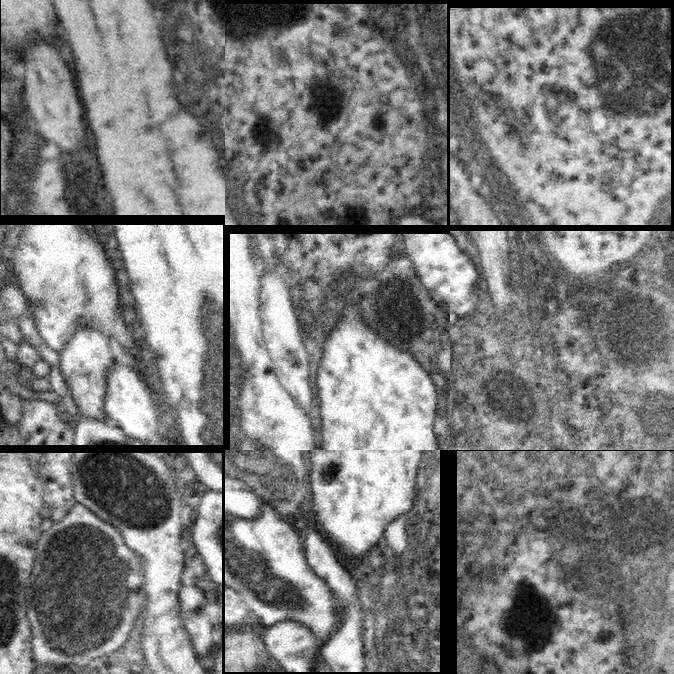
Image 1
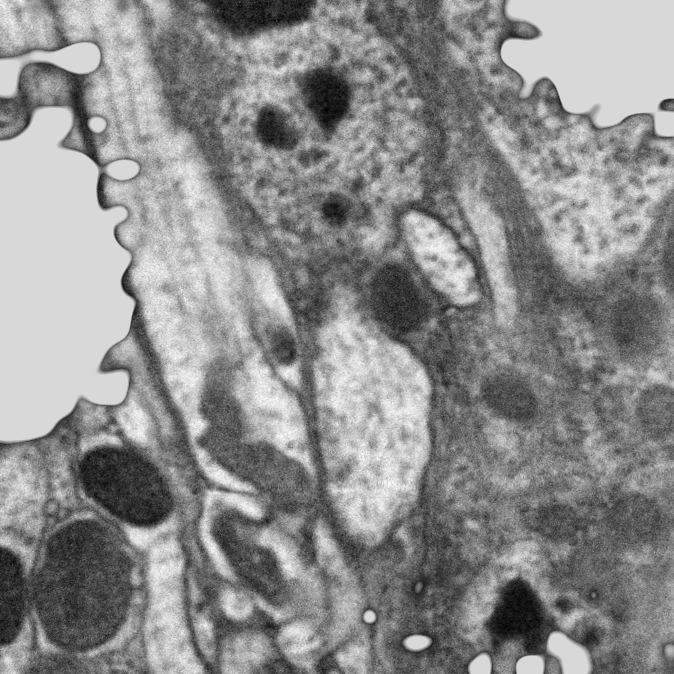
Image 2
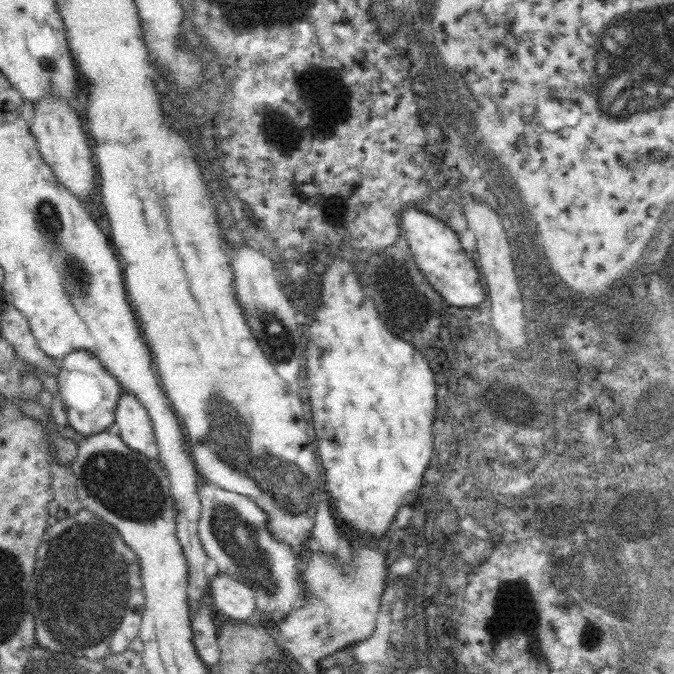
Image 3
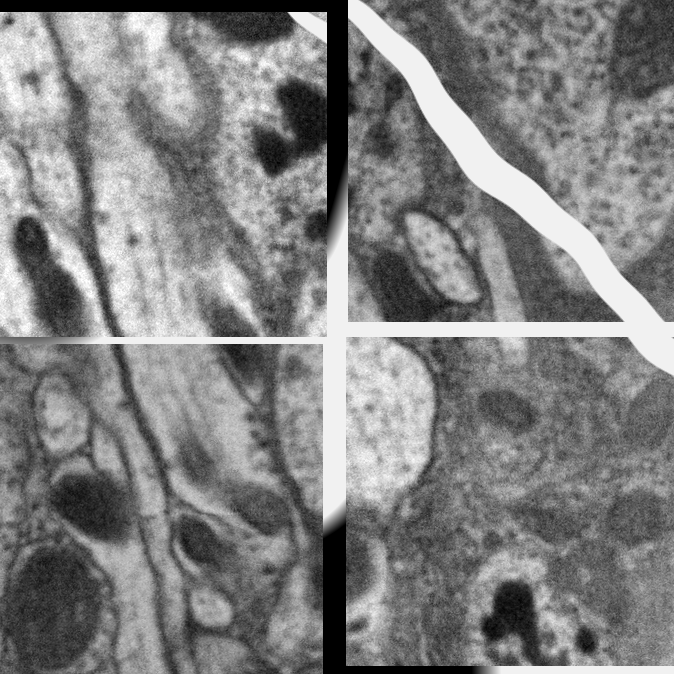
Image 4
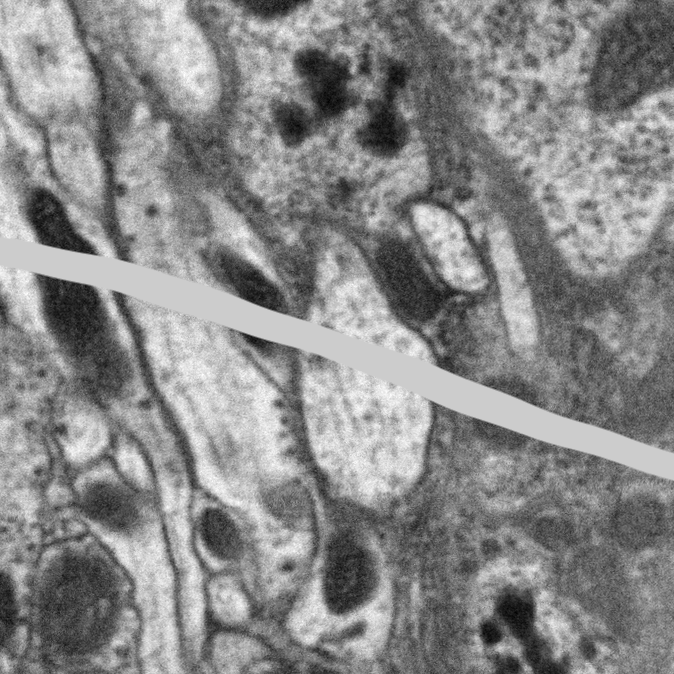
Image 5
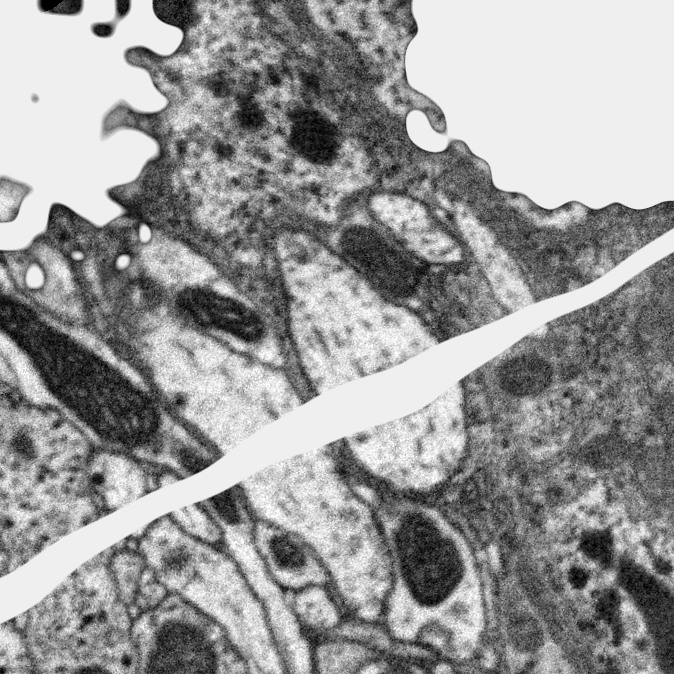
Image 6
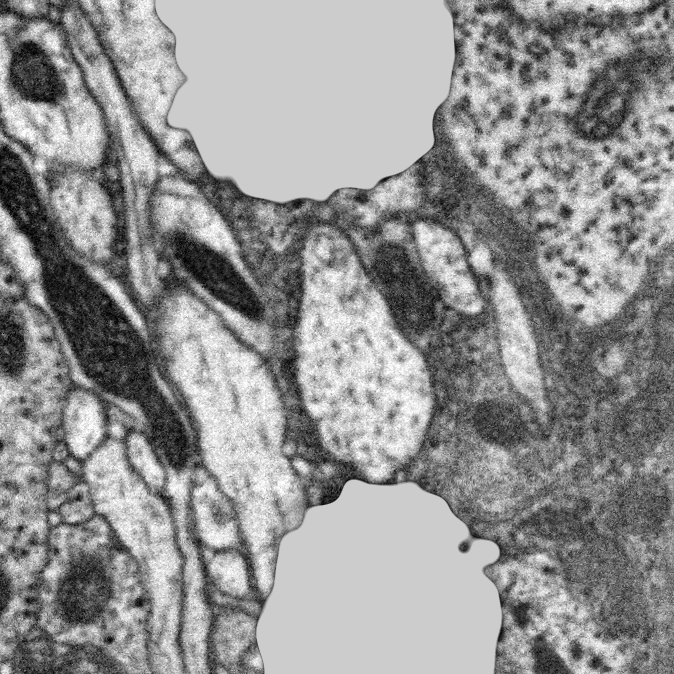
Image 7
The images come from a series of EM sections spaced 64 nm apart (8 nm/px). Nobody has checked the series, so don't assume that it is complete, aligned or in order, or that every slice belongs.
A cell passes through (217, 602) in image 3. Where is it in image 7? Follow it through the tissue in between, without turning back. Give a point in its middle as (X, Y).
(230, 570)

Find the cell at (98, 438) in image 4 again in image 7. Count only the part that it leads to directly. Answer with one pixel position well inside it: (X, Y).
(142, 457)

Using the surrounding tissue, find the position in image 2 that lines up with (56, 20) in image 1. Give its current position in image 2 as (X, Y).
(55, 30)

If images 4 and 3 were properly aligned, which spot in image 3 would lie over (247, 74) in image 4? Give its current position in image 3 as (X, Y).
(260, 60)

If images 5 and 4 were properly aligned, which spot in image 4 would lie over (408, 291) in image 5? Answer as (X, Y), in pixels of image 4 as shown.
(404, 300)

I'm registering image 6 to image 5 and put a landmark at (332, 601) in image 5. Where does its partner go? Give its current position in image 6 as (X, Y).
(419, 594)

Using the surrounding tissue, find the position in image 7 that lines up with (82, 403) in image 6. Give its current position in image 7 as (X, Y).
(75, 324)

